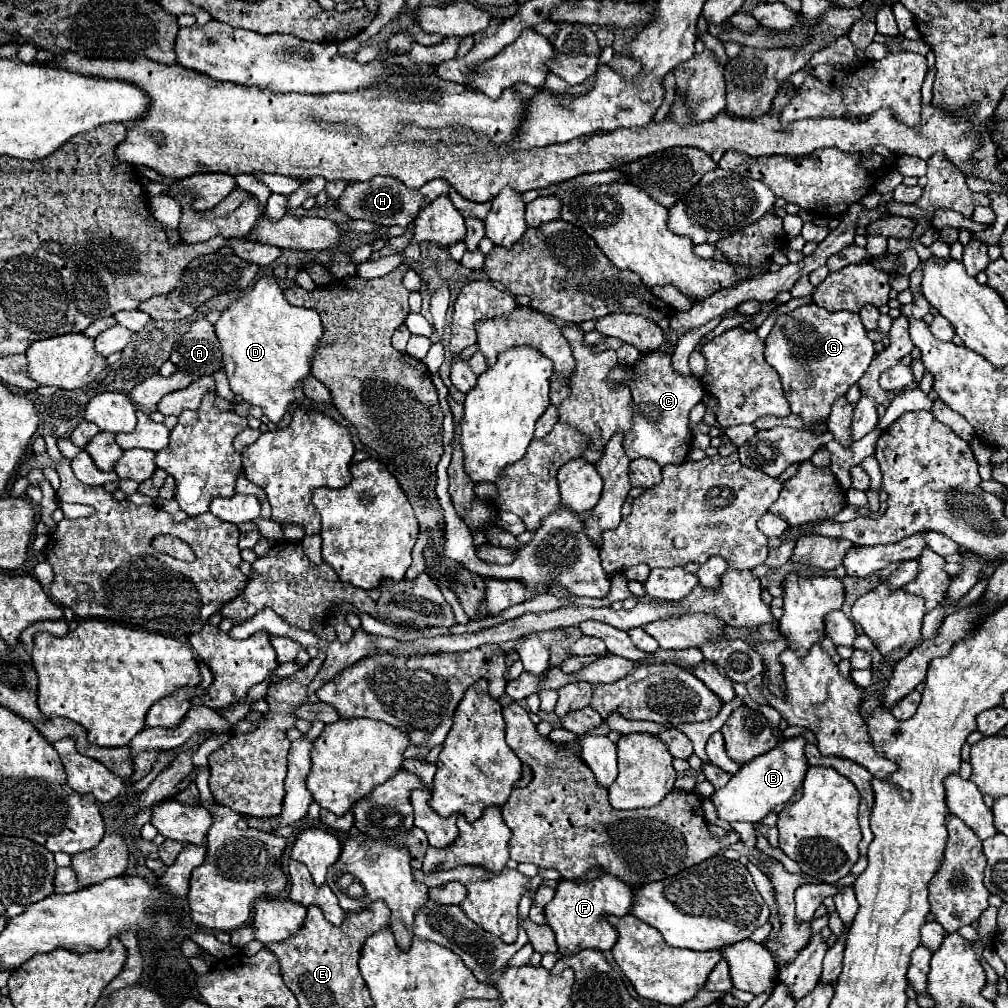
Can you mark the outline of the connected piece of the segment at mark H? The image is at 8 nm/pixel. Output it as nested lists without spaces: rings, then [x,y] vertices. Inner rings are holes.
[[[374,176],[368,182],[348,184],[342,198],[336,200],[336,208],[340,212],[344,212],[348,218],[360,218],[360,220],[368,220],[368,222],[374,222],[380,226],[402,226],[402,228],[406,228],[426,204],[430,204],[432,200],[436,200],[442,194],[448,194],[448,190],[450,190],[448,182],[440,180],[440,178],[434,178],[434,180],[426,182],[422,188],[412,190],[412,188],[406,188],[396,178]]]

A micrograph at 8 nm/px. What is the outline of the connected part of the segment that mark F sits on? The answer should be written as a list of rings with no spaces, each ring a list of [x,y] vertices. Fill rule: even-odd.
[[[594,868],[592,874],[588,874],[584,880],[560,880],[556,886],[556,896],[544,908],[548,926],[554,930],[556,942],[560,946],[558,956],[570,956],[586,948],[602,952],[610,950],[616,944],[618,932],[610,922],[606,922],[606,916],[618,912],[620,916],[628,914],[632,898],[632,886],[624,884],[620,878],[608,876],[608,872],[600,872],[600,868]]]

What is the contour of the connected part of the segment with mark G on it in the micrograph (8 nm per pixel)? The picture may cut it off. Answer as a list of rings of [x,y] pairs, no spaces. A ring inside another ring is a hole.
[[[806,304],[792,312],[780,314],[766,338],[766,362],[780,374],[782,388],[786,394],[786,400],[790,402],[790,408],[794,414],[802,416],[804,426],[810,428],[816,434],[822,434],[826,428],[826,418],[830,414],[830,406],[836,398],[844,396],[852,384],[860,380],[860,376],[866,372],[874,358],[874,344],[866,336],[866,328],[862,326],[862,320],[856,312],[830,312],[820,306]]]

